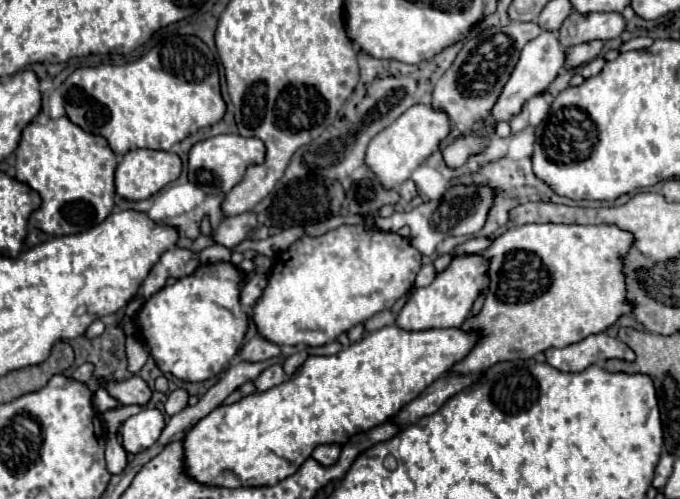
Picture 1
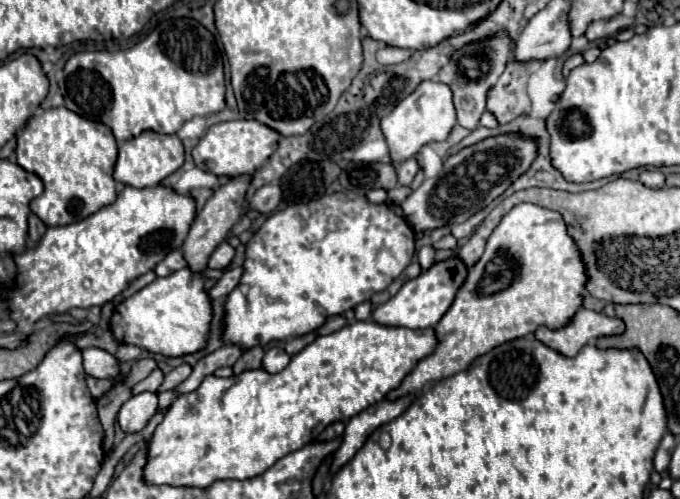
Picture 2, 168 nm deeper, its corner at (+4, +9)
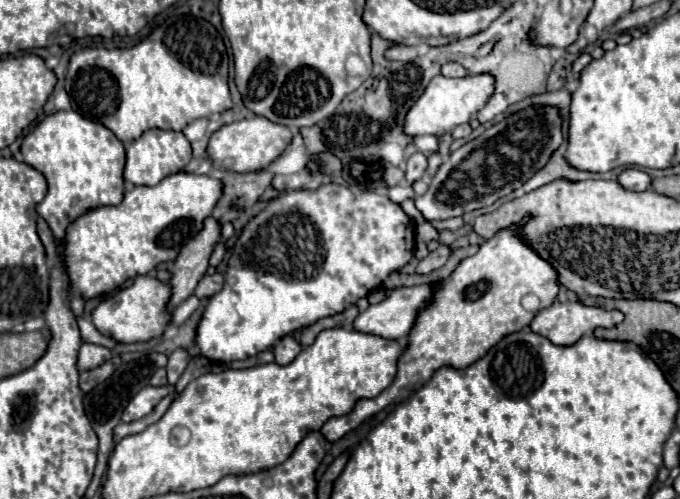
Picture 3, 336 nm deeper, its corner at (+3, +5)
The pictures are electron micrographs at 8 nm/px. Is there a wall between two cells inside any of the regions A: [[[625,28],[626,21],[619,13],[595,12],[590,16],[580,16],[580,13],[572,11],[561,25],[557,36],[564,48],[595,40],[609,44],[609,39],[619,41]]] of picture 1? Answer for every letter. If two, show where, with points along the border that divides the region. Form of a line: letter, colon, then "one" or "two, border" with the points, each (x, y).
A: one

